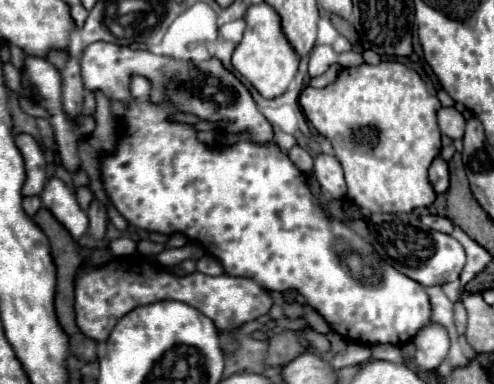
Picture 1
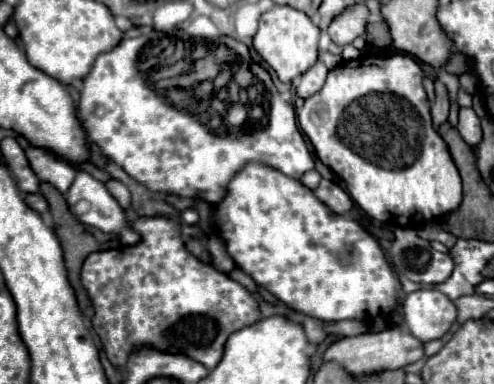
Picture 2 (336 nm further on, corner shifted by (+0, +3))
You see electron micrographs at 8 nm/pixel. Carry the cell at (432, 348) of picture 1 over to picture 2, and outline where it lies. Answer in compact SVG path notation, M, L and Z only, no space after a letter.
M420 289L404 299L408 331L422 343L440 339L456 321L456 305L436 289Z

